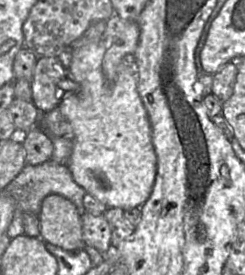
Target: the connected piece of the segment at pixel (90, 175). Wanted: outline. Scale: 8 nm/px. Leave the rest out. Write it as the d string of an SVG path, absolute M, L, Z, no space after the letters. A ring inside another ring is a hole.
M102 39L97 43L71 49L64 55L58 56L62 65L68 69L68 79L78 84L78 89L62 93L61 101L57 106L73 130L73 147L67 167L74 181L86 193L94 196L108 208L140 208L150 197L157 174L157 157L152 145L151 125L138 93L135 61L124 61L119 66L117 80L109 83L102 71L105 51L105 43Z

